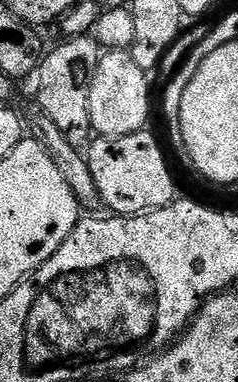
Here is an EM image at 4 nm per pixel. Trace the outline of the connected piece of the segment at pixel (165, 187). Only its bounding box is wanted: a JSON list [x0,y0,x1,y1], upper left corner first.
[85,130,175,216]

